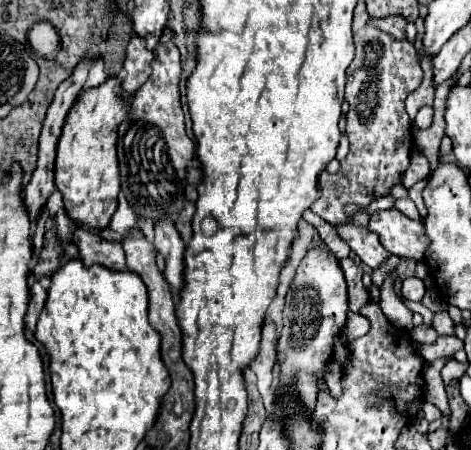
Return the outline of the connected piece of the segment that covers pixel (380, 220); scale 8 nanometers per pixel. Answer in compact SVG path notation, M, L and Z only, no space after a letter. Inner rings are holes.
M390 208L372 214L368 228L380 236L382 246L400 258L422 260L430 240L424 232L424 222L410 220L402 212Z

